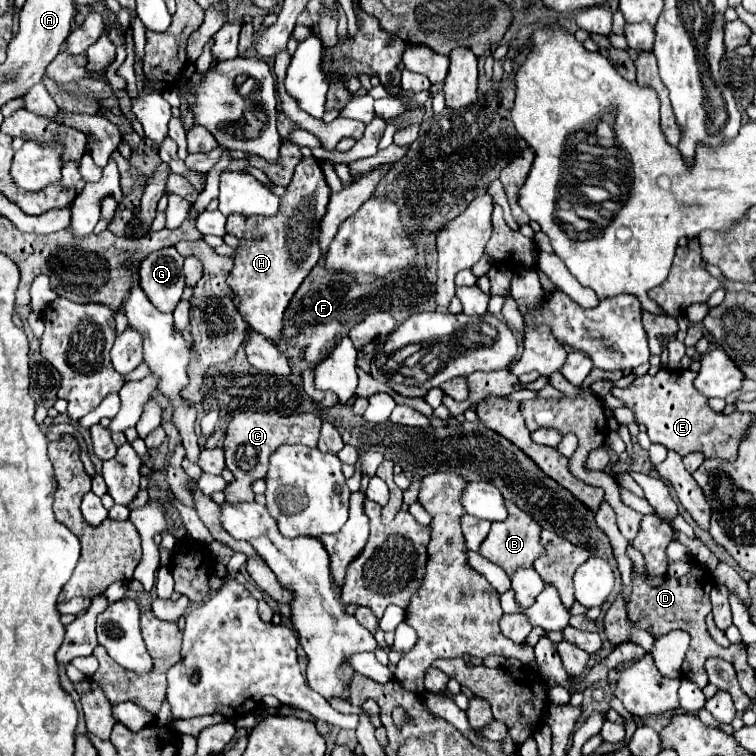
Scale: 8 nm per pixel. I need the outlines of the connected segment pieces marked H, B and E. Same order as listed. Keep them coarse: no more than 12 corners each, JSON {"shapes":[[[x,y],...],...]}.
{"shapes":[[[302,158],[280,214],[230,214],[228,286],[274,340],[320,260],[330,188]],[[516,504],[494,522],[480,554],[504,568],[544,556],[542,526]],[[660,370],[612,394],[654,444],[736,460],[752,414],[718,414],[696,372]]]}

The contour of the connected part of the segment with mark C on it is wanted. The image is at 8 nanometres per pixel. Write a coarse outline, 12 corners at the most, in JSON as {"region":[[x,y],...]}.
{"region":[[236,412],[224,440],[228,502],[254,500],[282,444],[316,446],[316,414]]}

